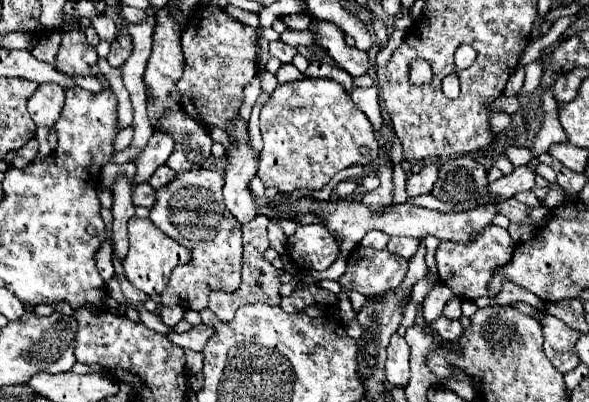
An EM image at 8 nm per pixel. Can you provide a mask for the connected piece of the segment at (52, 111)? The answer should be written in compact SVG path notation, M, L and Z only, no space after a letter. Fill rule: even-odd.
M43 83L39 89L33 93L29 99L29 115L37 125L37 141L39 141L39 157L47 157L51 153L47 145L47 133L59 119L59 111L63 109L65 103L65 89L55 85L55 83Z

